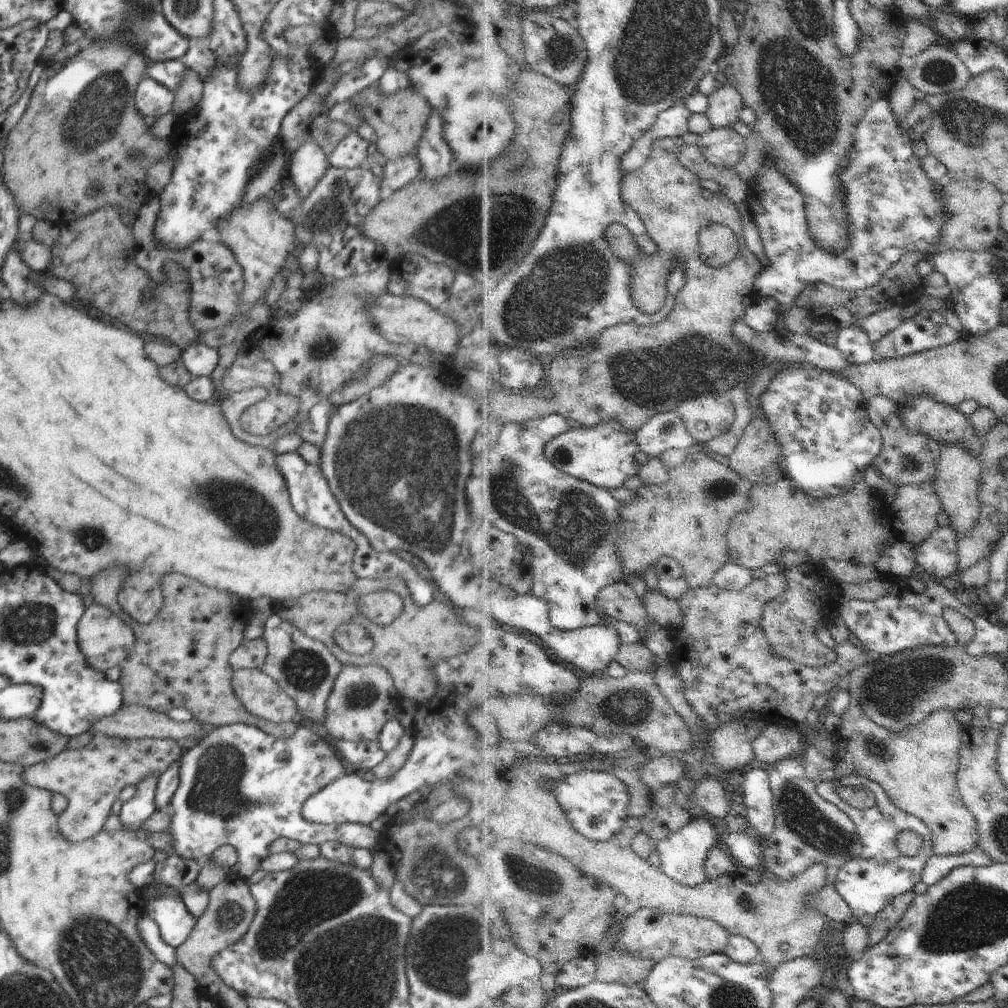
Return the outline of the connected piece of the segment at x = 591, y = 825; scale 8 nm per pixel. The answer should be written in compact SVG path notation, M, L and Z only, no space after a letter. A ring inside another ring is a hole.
M609 771L578 772L566 777L559 784L558 801L573 826L587 838L599 842L612 841L620 835L630 818L632 792L628 784Z

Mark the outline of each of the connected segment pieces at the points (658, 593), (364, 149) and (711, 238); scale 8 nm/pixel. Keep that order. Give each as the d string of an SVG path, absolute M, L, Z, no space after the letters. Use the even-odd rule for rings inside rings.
M647 590L642 597L654 622L663 627L683 627L685 615L678 602L662 593L662 590Z
M351 131L329 155L329 164L331 167L344 169L367 166L368 147L369 142L361 138L357 131Z
M710 224L700 232L700 241L702 253L710 267L729 267L742 252L738 234L726 224Z

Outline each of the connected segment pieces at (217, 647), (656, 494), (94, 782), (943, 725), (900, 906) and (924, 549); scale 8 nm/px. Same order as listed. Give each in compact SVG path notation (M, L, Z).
M100 570L98 574L90 576L85 580L83 591L90 593L96 604L104 606L113 614L119 616L130 629L136 638L132 652L120 662L120 686L122 686L122 706L146 706L146 710L168 713L177 707L188 709L192 717L210 728L246 724L256 726L264 733L275 736L277 739L288 740L298 730L298 721L274 724L268 720L251 714L240 703L232 689L231 678L234 669L229 664L229 657L232 652L244 641L244 630L247 621L253 616L250 602L232 593L218 591L212 587L206 587L198 580L189 578L181 573L165 575L160 580L164 605L161 613L148 624L140 624L134 621L119 606L120 588L124 578L128 576L128 570Z
M703 446L689 452L683 466L669 471L670 476L666 484L642 485L636 492L638 498L634 504L623 506L621 529L627 536L620 542L620 552L626 566L622 581L629 582L628 578L632 572L640 573L646 579L649 568L658 564L663 556L670 555L685 564L691 588L703 587L714 584L714 577L720 569L732 562L729 530L740 513L751 512L752 493L756 484L736 472L729 464L717 462L711 455Z
M94 733L90 744L86 744L82 750L65 750L54 758L25 767L22 780L28 786L41 786L55 794L62 794L68 800L68 806L57 816L60 834L68 842L84 842L103 831L103 825L111 814L112 804L119 800L122 788L134 786L152 774L160 777L184 752L182 745L172 739L114 739Z
M854 702L843 716L843 720L842 728L835 736L840 746L839 754L834 758L837 779L856 774L881 783L900 807L924 820L924 823L931 828L934 855L969 853L979 846L978 823L971 811L964 806L963 797L958 789L961 724L953 711L938 709L918 725L894 731L876 723L864 707Z
M916 892L898 897L886 910L883 910L871 926L871 948L878 946L907 917L912 904L919 897Z
M945 525L917 548L919 564L938 582L944 583L958 573L958 540L957 530Z

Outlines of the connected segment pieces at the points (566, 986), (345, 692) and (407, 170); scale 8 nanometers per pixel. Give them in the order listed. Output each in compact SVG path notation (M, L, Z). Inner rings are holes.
M585 954L566 965L557 975L559 991L577 989L598 980L597 959L593 954Z
M344 665L334 680L332 692L326 702L324 726L330 736L337 740L360 742L379 740L384 724L389 720L387 713L398 699L390 674L379 665Z
M412 154L388 161L383 169L380 187L391 188L394 191L417 180L421 174L420 162L418 162L417 156Z

